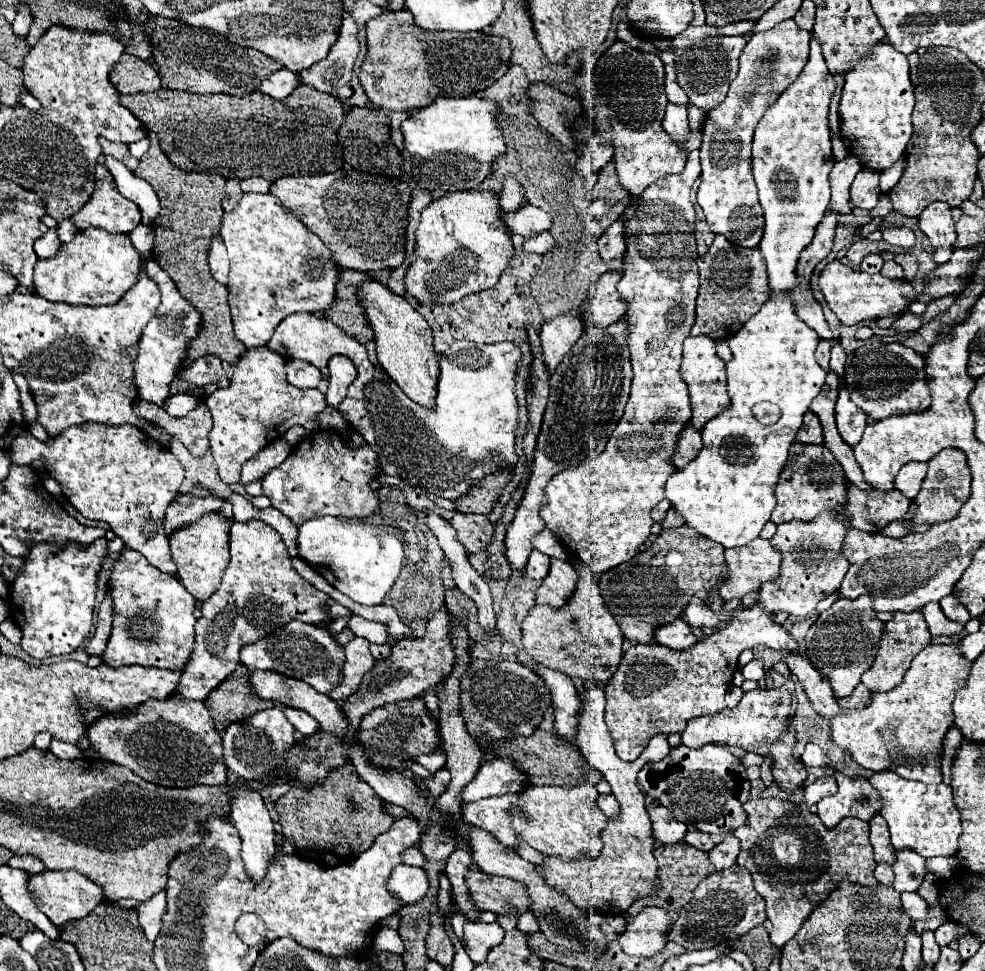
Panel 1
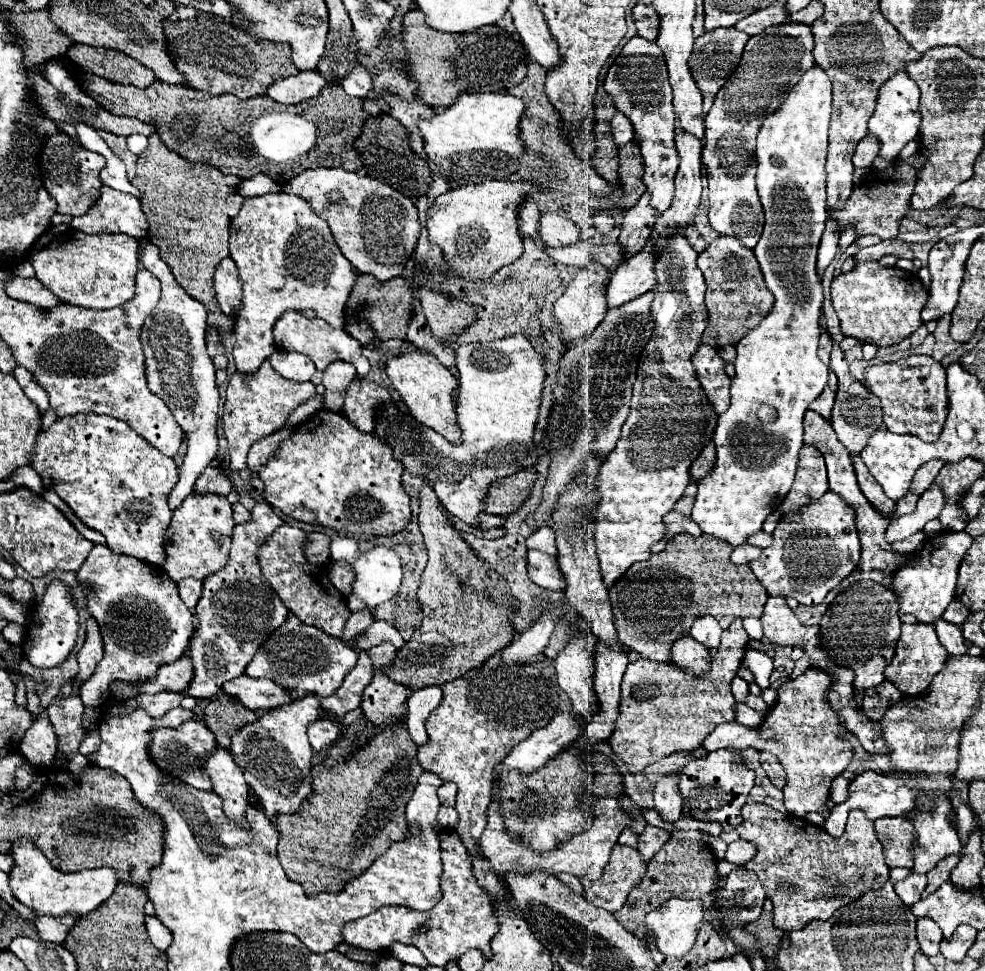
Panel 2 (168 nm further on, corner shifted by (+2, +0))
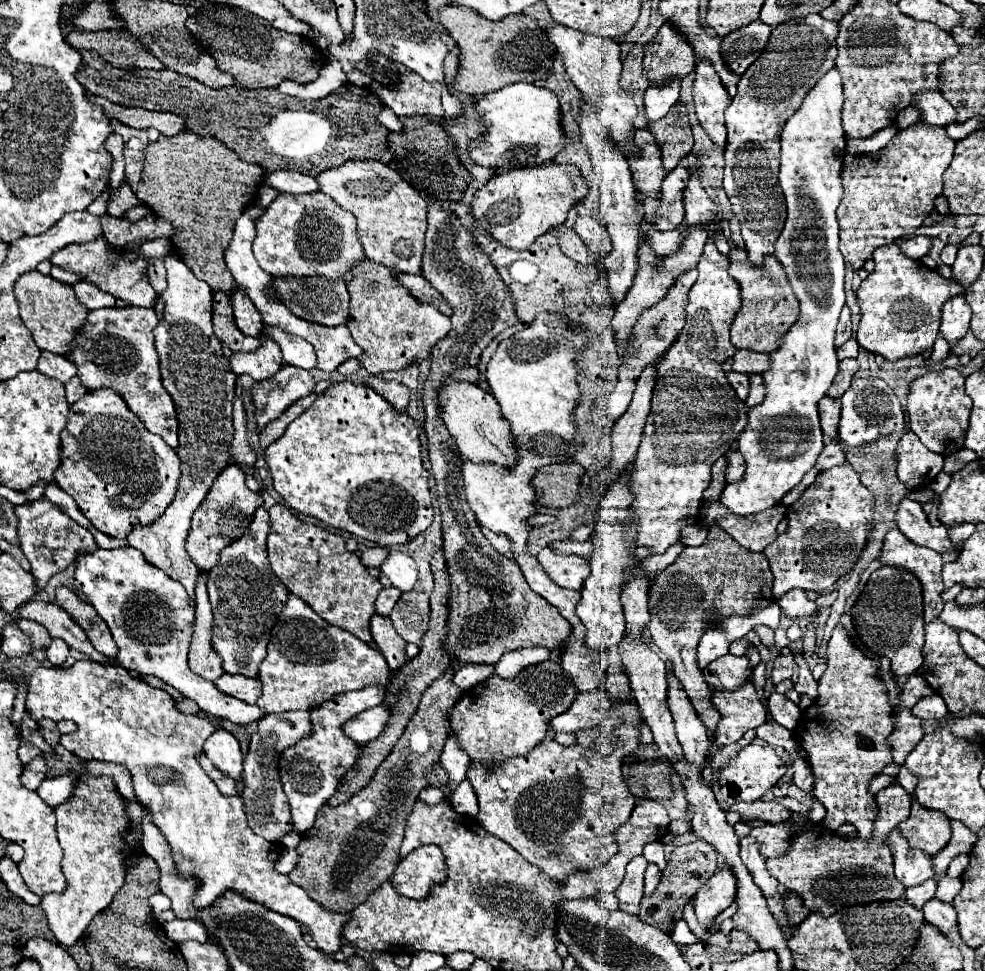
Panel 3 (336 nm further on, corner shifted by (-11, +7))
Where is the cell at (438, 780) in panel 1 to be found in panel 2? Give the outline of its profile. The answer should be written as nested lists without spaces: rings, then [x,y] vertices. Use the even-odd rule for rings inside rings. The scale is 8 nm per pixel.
[[[445,783],[439,789],[439,801],[445,807],[453,807],[455,805],[455,797],[457,797],[457,785],[455,783]]]

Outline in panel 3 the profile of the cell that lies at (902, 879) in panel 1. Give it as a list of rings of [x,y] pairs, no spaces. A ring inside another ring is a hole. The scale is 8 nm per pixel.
[[[928,878],[928,880],[924,880],[924,882],[918,884],[918,886],[906,888],[906,898],[908,898],[908,902],[910,902],[912,906],[922,908],[928,900],[934,898],[934,892],[936,892],[936,880],[934,880],[934,878]]]

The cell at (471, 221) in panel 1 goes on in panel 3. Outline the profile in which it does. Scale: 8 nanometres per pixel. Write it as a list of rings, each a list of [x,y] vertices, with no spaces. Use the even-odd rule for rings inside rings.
[[[536,164],[534,168],[518,168],[492,176],[472,198],[470,210],[476,228],[484,228],[490,238],[512,250],[528,250],[528,246],[554,224],[566,220],[568,210],[586,196],[588,186],[572,164]]]

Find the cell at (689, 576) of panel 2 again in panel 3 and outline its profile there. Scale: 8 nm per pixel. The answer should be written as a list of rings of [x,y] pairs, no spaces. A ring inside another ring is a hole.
[[[717,525],[709,527],[701,546],[686,546],[670,566],[650,580],[648,612],[652,620],[646,624],[646,634],[666,654],[672,664],[672,674],[682,682],[684,692],[708,730],[716,728],[720,714],[716,714],[716,708],[706,700],[710,686],[704,682],[702,670],[696,662],[696,648],[708,626],[706,618],[710,610],[714,610],[716,616],[752,616],[772,602],[772,570],[768,558],[762,552],[750,552],[740,546]]]

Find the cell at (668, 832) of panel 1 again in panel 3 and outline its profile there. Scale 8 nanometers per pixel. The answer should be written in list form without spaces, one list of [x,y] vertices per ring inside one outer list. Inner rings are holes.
[[[668,674],[668,706],[670,706],[672,718],[674,718],[678,742],[684,750],[684,760],[690,766],[702,768],[712,742],[710,742],[706,726],[698,718],[692,702],[684,694],[684,690],[674,674]]]

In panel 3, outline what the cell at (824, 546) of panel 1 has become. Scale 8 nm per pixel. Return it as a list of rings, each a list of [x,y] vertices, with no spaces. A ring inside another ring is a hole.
[[[846,462],[844,466],[820,472],[812,486],[787,508],[788,530],[764,550],[774,574],[774,598],[792,588],[828,590],[840,576],[854,568],[866,548],[874,530],[874,496]]]

